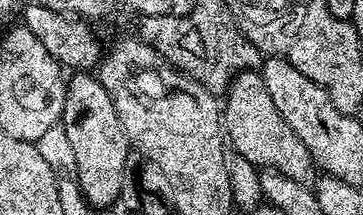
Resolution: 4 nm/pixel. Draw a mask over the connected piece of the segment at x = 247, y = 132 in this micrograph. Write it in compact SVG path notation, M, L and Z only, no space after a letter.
M258 70L240 72L230 83L224 97L224 134L237 157L250 161L263 171L280 172L288 176L288 180L307 184L315 181L314 158L308 148L304 148L304 140L300 140L300 136L292 132L288 120L280 116L280 108L276 108Z

